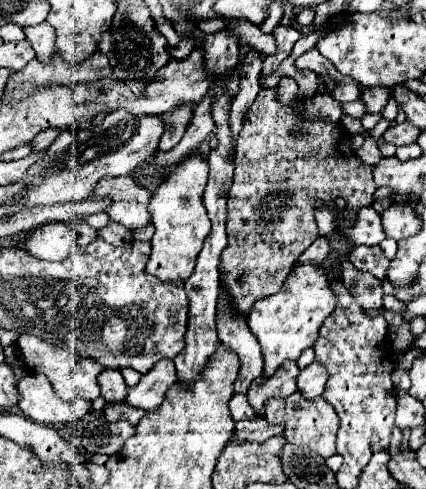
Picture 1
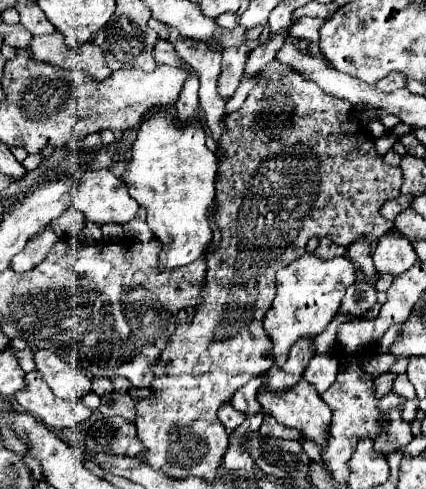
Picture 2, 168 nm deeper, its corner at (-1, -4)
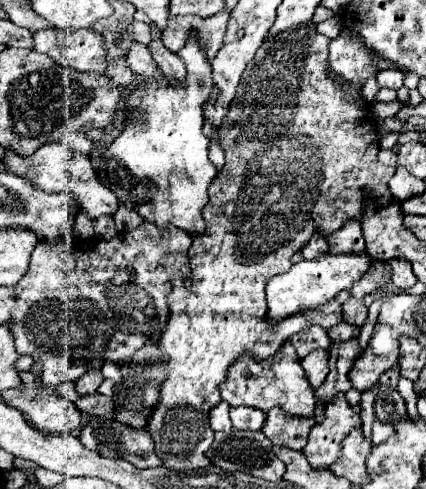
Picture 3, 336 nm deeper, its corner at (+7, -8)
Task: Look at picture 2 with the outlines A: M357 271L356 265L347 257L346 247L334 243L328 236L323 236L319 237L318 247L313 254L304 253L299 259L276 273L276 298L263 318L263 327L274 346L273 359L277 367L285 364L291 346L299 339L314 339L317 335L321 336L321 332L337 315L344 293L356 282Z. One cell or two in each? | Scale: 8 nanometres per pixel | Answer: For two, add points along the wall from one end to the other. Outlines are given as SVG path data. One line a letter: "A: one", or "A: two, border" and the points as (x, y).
A: two, border (313, 254), (324, 259), (346, 255)

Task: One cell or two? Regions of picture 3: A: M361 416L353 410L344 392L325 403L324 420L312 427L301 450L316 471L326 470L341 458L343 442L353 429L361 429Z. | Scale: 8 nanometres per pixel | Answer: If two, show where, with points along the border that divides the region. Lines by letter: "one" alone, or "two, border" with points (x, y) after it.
A: one

